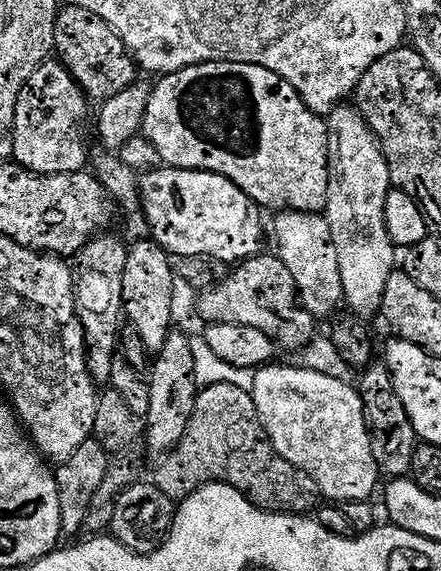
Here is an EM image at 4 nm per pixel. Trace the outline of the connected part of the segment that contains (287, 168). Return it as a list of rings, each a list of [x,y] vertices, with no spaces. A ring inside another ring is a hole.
[[[209,62],[189,66],[179,72],[166,73],[162,80],[151,91],[149,106],[146,108],[144,120],[144,135],[153,142],[157,152],[166,167],[185,169],[191,171],[216,172],[223,175],[236,186],[260,209],[272,208],[272,213],[281,212],[317,212],[322,213],[327,206],[327,195],[329,194],[329,170],[327,169],[327,155],[329,154],[329,138],[327,137],[327,121],[324,117],[311,112],[305,106],[303,99],[273,70],[265,70],[265,66],[256,64],[230,64],[229,62]]]

